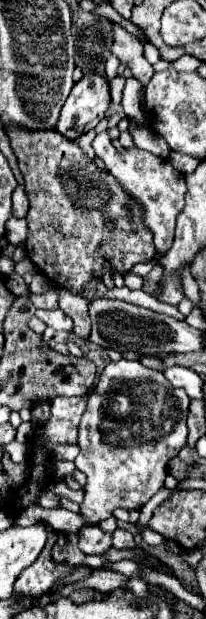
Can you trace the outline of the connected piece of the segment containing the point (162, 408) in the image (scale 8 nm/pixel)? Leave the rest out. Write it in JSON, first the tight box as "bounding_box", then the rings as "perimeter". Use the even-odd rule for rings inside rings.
{"bounding_box":[74,358,190,526],"perimeter":[[[122,358],[106,364],[98,384],[88,394],[88,406],[78,430],[78,446],[82,452],[74,460],[78,470],[88,476],[84,504],[80,506],[88,526],[106,520],[118,506],[136,510],[158,492],[168,474],[168,460],[186,444],[188,410],[190,396],[184,390],[172,390],[172,384],[168,384],[162,372],[150,370],[138,360]]]}

